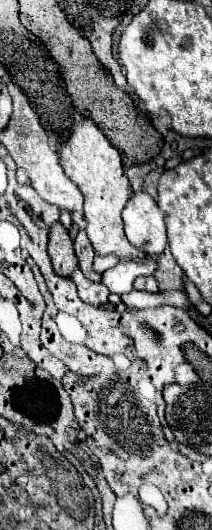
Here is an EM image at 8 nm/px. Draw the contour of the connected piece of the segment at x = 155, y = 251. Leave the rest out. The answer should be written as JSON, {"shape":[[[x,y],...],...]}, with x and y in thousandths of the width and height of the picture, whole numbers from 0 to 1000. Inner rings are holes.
{"shape":[[[632,362],[575,396],[575,415],[613,460],[698,475],[698,483],[745,483],[783,468],[774,400],[708,366]]]}

